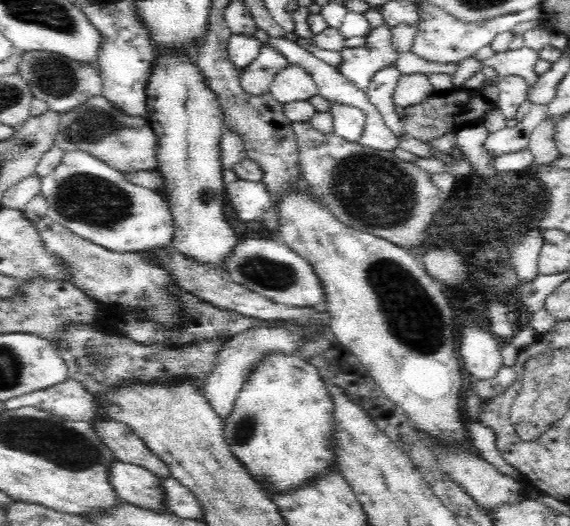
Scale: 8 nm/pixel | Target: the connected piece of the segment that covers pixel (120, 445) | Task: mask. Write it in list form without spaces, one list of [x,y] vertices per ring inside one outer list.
[[[95,421],[93,423],[103,442],[115,452],[120,463],[138,465],[151,473],[158,475],[162,480],[171,479],[173,472],[147,444],[145,440],[133,432],[133,428],[120,421]]]

